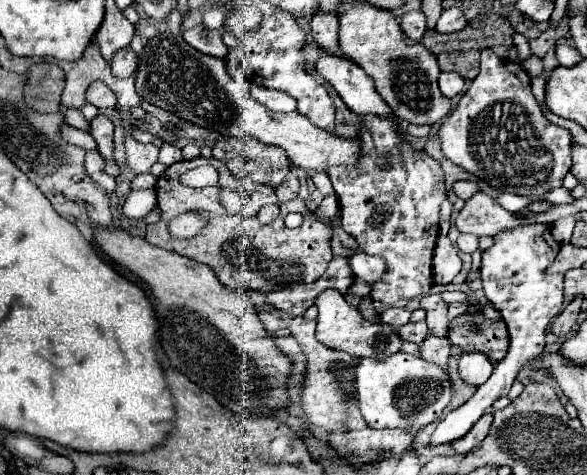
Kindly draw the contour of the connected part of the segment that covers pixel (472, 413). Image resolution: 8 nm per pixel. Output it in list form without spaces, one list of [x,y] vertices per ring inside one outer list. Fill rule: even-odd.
[[[522,222],[518,224],[516,228],[508,228],[500,234],[494,236],[494,244],[482,252],[482,262],[480,262],[480,276],[482,276],[482,288],[484,288],[484,294],[486,298],[494,304],[496,310],[502,312],[502,318],[508,326],[508,334],[510,334],[510,348],[508,348],[508,354],[504,360],[500,360],[496,366],[494,366],[494,372],[492,376],[482,384],[478,386],[476,394],[462,406],[458,406],[456,410],[448,412],[446,414],[446,420],[442,420],[438,424],[438,428],[434,430],[432,434],[432,444],[444,444],[444,442],[452,442],[456,438],[462,438],[472,426],[474,422],[478,422],[478,418],[484,414],[484,410],[488,406],[492,406],[492,402],[496,402],[498,398],[506,396],[510,392],[510,386],[512,382],[516,380],[518,372],[526,366],[526,364],[532,364],[536,358],[542,356],[544,352],[544,346],[546,346],[546,330],[548,330],[548,324],[554,316],[560,314],[562,310],[562,302],[564,302],[564,296],[562,296],[562,280],[564,276],[548,276],[544,270],[546,266],[550,266],[550,262],[556,258],[560,250],[560,244],[552,238],[552,232],[550,232],[550,226],[546,224],[536,224],[536,222]]]

